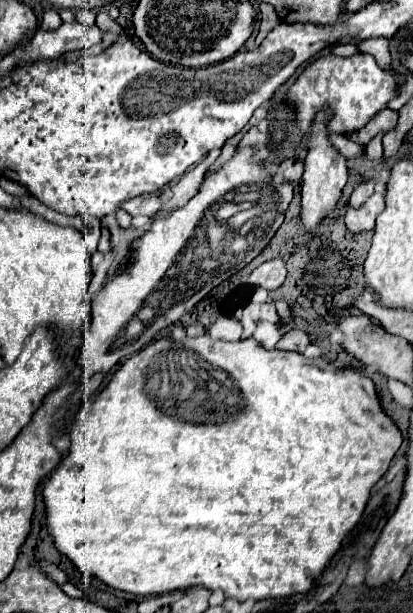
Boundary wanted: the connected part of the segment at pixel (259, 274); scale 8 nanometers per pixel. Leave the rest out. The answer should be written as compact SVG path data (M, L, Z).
M269 260L263 262L261 266L257 266L251 274L249 274L249 284L251 286L259 286L265 290L277 290L283 280L285 280L285 262L283 260Z

